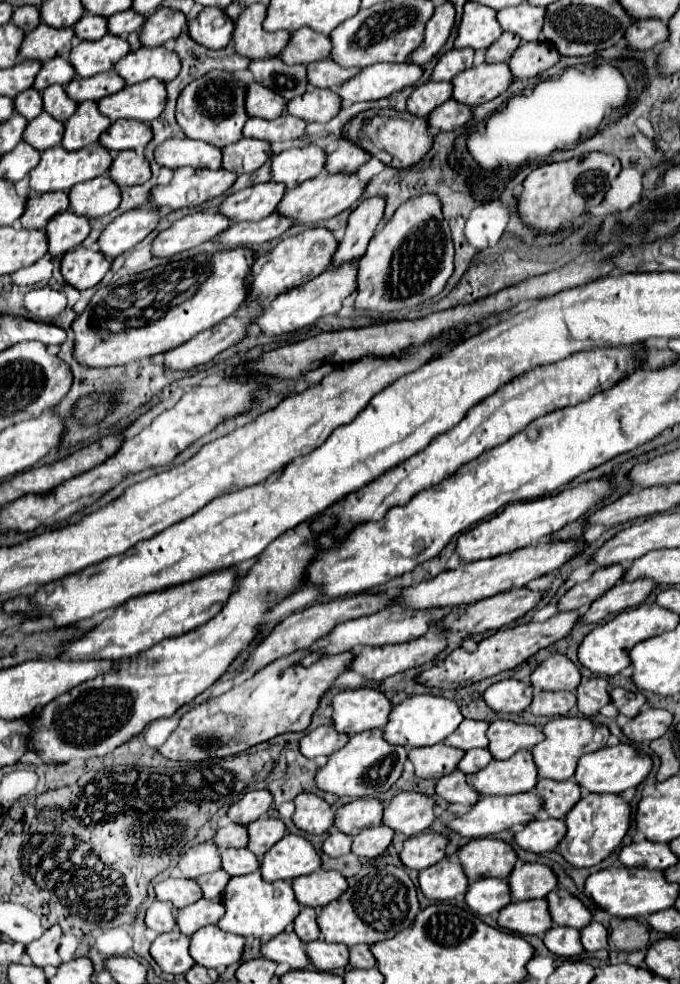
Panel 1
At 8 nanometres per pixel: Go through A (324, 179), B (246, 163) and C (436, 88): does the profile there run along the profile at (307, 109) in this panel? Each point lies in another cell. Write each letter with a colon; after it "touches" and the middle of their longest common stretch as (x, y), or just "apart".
A: apart
B: apart
C: apart

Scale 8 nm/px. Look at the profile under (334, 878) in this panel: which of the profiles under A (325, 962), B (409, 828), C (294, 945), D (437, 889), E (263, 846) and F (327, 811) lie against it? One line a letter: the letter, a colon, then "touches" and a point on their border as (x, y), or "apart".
A: apart
B: apart
C: apart
D: apart
E: apart
F: apart

